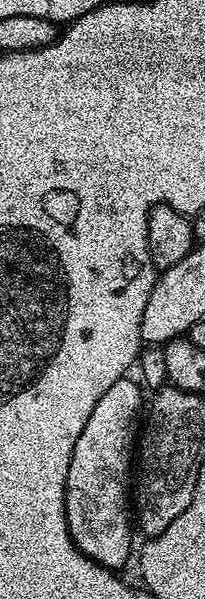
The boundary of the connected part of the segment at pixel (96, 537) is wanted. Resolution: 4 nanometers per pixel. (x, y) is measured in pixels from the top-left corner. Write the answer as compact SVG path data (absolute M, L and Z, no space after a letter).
M126 377L115 381L115 385L95 401L95 409L91 409L91 417L87 417L87 425L83 425L79 441L75 441L71 465L67 469L65 520L69 535L88 559L110 569L121 569L129 554L135 551L131 526L131 464L139 435L137 414L143 411L143 387L133 379Z

